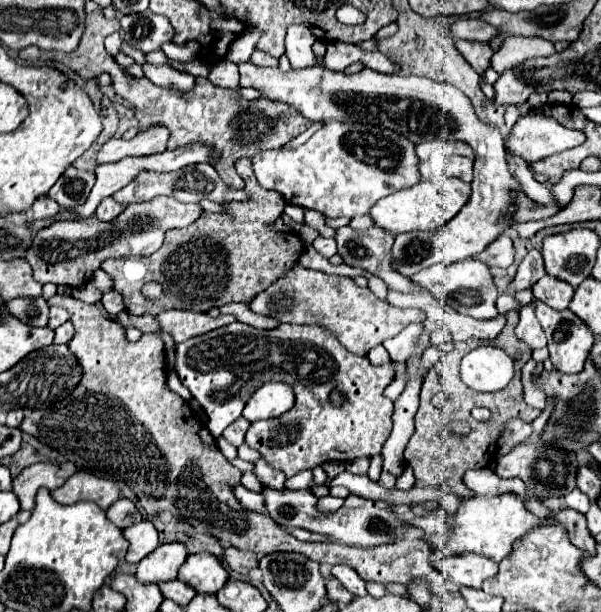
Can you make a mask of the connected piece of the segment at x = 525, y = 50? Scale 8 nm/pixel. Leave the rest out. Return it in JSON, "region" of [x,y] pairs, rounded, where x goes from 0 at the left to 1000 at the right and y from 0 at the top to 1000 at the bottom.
{"region":[[[845,60],[832,83],[819,90],[819,109],[835,119],[869,100],[912,93],[925,85],[922,72],[899,60]]]}

